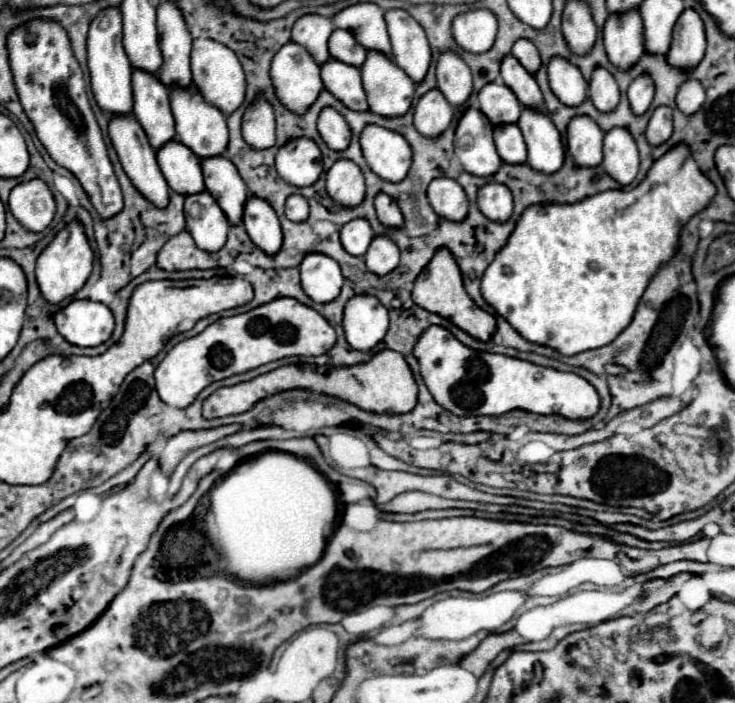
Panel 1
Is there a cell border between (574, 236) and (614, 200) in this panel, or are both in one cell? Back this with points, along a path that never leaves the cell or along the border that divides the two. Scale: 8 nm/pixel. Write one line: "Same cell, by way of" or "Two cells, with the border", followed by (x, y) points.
Same cell, by way of (591, 212)

